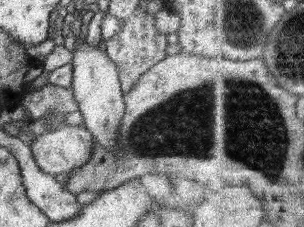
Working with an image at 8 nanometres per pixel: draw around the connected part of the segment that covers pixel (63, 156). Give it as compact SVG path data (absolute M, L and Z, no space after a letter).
M64 125L55 131L45 131L35 135L31 151L40 170L51 175L69 173L72 169L83 165L91 155L94 138L86 128Z

